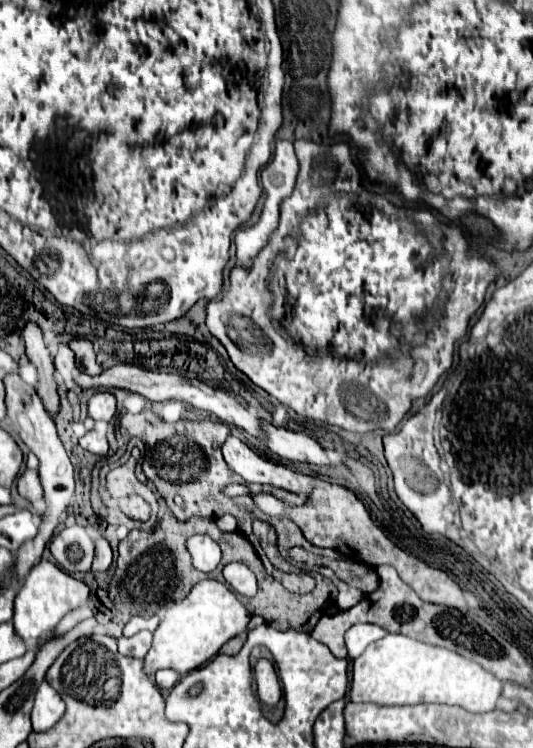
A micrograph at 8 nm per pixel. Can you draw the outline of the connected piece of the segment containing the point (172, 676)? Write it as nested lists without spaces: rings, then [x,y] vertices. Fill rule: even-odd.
[[[159,670],[155,674],[155,682],[159,688],[173,688],[177,680],[179,680],[179,674],[173,670]]]

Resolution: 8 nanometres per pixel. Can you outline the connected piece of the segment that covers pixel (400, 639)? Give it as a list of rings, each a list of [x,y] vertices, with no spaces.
[[[387,634],[367,646],[367,650],[353,660],[353,702],[375,702],[381,706],[415,706],[435,702],[457,704],[469,712],[489,712],[495,708],[501,692],[503,682],[475,660],[401,634]]]

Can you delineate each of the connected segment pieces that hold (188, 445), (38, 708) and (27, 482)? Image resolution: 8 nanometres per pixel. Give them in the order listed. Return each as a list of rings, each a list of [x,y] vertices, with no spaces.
[[[145,410],[141,414],[125,414],[121,420],[121,426],[127,430],[131,436],[139,436],[145,446],[145,460],[143,460],[143,472],[145,476],[157,486],[157,492],[163,496],[167,506],[171,510],[179,508],[173,498],[175,494],[181,494],[185,500],[185,510],[187,520],[191,516],[201,516],[201,518],[219,518],[223,514],[229,514],[239,510],[241,506],[253,506],[249,496],[241,496],[241,502],[235,502],[235,498],[227,498],[221,494],[221,490],[235,482],[235,474],[225,466],[223,454],[221,454],[221,444],[223,438],[229,434],[229,428],[221,422],[211,422],[211,420],[201,420],[201,422],[191,422],[191,420],[179,420],[179,422],[165,422],[159,416],[155,416],[151,410]]]
[[[41,682],[35,692],[35,704],[31,712],[33,730],[49,730],[49,726],[53,726],[63,712],[65,702],[61,700],[61,696],[47,682]]]
[[[25,470],[23,476],[19,478],[17,482],[17,488],[19,488],[19,494],[23,498],[27,498],[29,502],[35,502],[35,514],[42,515],[46,509],[46,503],[44,500],[43,486],[41,486],[41,480],[39,480],[39,474],[37,470]]]

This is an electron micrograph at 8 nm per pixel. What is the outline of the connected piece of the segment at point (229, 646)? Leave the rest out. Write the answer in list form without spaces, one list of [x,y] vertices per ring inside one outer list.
[[[243,632],[243,634],[239,634],[239,636],[235,636],[235,638],[231,638],[229,642],[225,642],[225,644],[223,644],[223,648],[221,648],[221,652],[223,652],[223,654],[229,654],[229,656],[233,656],[233,654],[237,654],[237,652],[241,650],[241,646],[245,644],[245,638],[247,638],[247,632]]]

